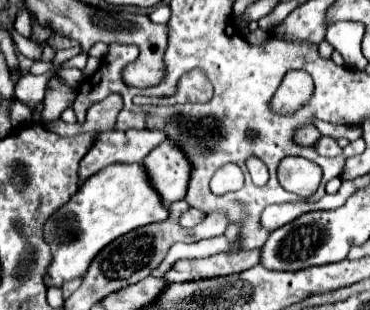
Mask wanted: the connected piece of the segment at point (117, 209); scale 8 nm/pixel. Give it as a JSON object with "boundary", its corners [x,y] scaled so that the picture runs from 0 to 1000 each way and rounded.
{"boundary":[[[381,526],[295,532],[257,558],[192,635],[186,661],[165,668],[122,719],[122,777],[138,790],[143,816],[143,848],[122,900],[127,926],[170,919],[176,906],[230,887],[251,829],[322,758],[446,706],[457,706],[457,674],[441,642],[430,642],[430,623],[408,597],[397,545],[386,545]]]}

